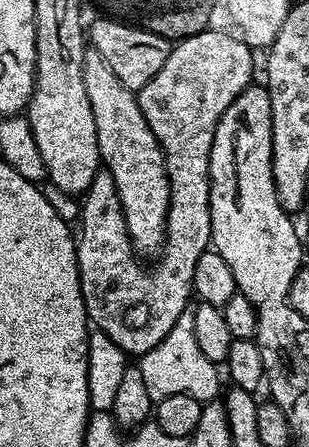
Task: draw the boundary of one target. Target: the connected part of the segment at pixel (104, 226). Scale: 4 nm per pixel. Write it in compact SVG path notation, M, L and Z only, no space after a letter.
M204 28L200 33L193 33L182 38L180 45L176 44L172 48L169 59L165 59L165 67L161 67L161 71L157 71L157 75L153 75L153 79L149 79L149 83L145 83L143 89L138 90L139 106L145 115L145 123L149 123L149 127L153 131L155 138L159 140L159 146L163 149L163 155L167 159L167 178L171 184L171 202L167 208L167 236L163 242L161 252L158 254L159 262L155 265L155 270L152 273L146 273L139 266L140 258L137 256L134 249L131 248L131 240L127 234L125 227L125 219L123 218L123 208L119 206L119 196L115 190L113 179L105 171L100 171L93 179L93 183L89 183L86 193L81 197L81 216L77 222L78 228L83 230L77 233L77 244L75 246L75 258L77 259L77 267L79 268L79 282L81 283L81 295L85 303L85 311L87 312L88 322L98 332L109 335L109 339L113 339L113 343L117 343L117 347L121 347L123 352L128 355L142 355L153 348L157 347L173 329L173 325L177 323L177 319L185 310L189 308L189 301L192 300L193 290L193 270L197 267L197 259L201 259L201 255L211 245L211 148L213 147L213 135L217 123L221 119L221 115L225 115L227 108L233 103L233 99L237 99L237 95L241 95L241 91L245 91L247 86L252 84L253 77L251 72L255 69L255 57L252 46L238 36L232 35L227 31Z

